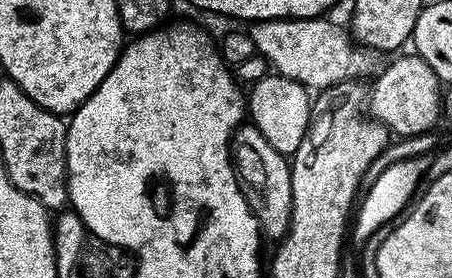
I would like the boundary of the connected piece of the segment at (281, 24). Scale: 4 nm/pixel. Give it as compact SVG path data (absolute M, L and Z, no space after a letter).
M316 17L313 19L261 19L252 22L249 27L249 33L253 37L253 45L256 52L267 60L268 64L278 74L284 75L286 79L297 81L302 87L314 89L314 87L324 87L330 89L339 83L348 81L363 81L368 77L374 76L380 70L381 59L380 52L360 47L354 39L351 38L350 30L343 27L331 17Z

